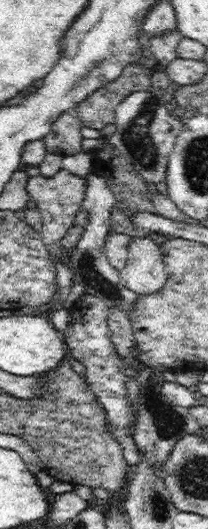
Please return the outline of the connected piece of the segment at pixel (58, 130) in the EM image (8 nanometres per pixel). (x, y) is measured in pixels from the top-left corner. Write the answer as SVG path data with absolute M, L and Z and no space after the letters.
M62 113L54 124L50 132L43 136L47 153L58 154L68 157L79 154L82 151L82 121L69 113Z

